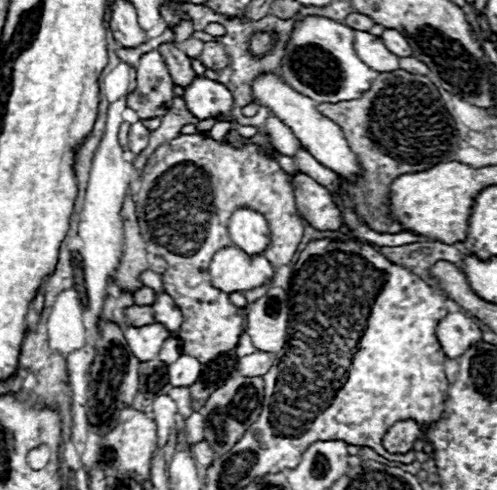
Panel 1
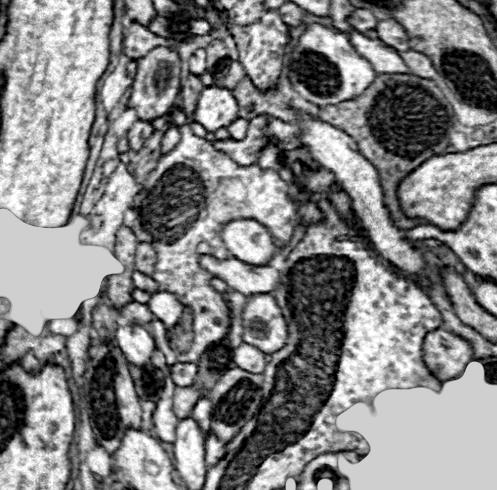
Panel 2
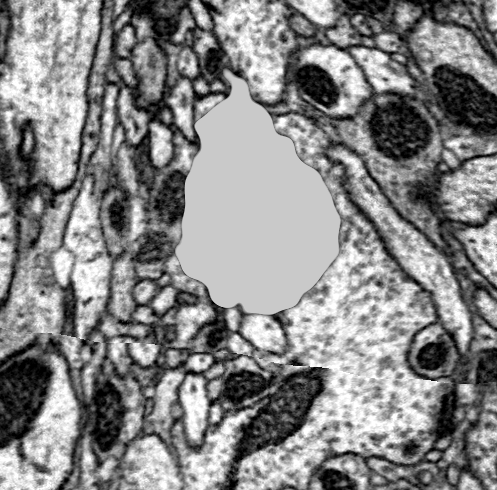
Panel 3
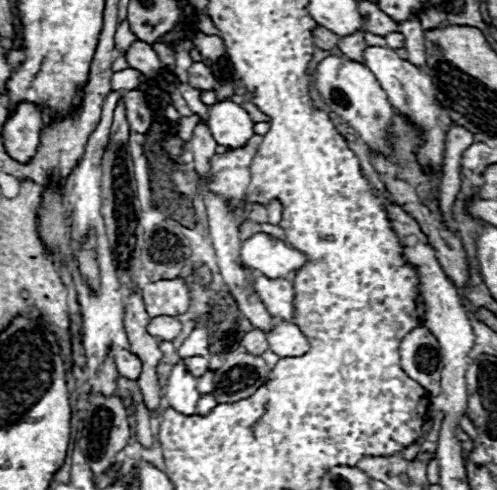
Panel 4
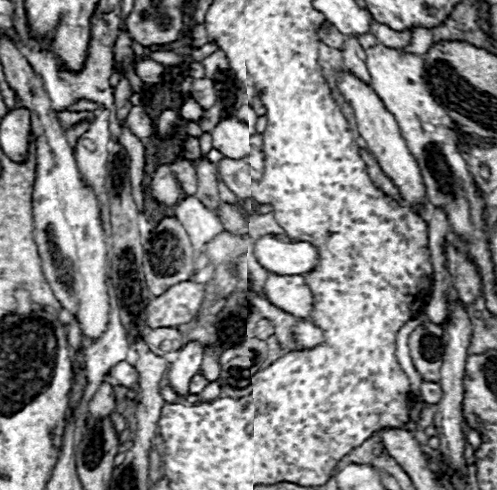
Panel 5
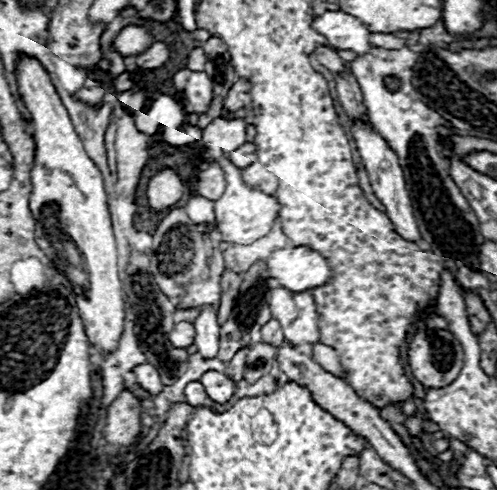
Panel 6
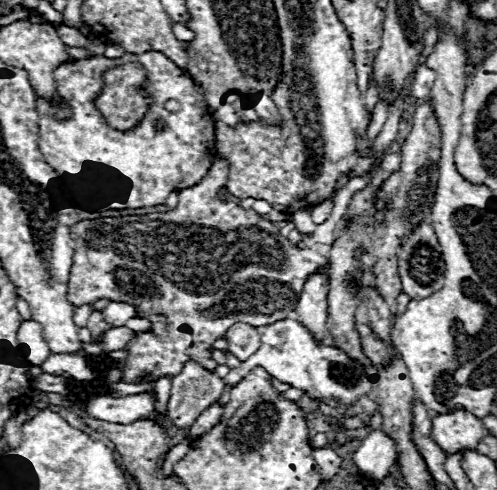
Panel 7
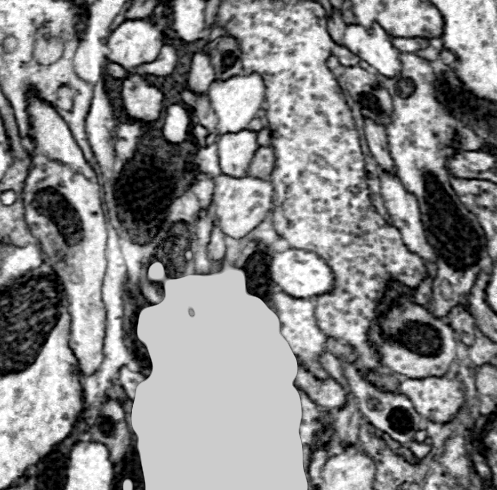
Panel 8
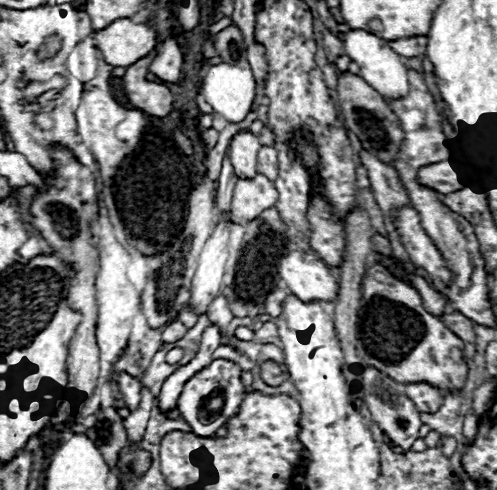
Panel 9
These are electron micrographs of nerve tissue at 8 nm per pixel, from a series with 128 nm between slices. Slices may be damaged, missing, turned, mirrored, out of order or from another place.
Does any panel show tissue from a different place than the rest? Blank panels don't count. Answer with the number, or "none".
7

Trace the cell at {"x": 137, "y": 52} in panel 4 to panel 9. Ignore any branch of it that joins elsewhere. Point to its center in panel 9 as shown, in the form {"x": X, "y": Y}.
{"x": 168, "y": 64}

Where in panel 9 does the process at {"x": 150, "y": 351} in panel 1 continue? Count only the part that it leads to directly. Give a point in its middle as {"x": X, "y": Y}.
{"x": 131, "y": 387}

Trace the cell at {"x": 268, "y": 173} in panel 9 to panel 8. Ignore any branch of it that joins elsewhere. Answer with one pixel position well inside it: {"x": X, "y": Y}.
{"x": 261, "y": 167}

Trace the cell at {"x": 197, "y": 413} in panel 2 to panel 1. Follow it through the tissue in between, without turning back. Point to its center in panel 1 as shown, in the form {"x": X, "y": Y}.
{"x": 195, "y": 425}

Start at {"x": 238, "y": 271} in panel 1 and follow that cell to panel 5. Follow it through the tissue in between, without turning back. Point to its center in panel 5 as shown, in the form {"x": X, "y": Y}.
{"x": 289, "y": 291}

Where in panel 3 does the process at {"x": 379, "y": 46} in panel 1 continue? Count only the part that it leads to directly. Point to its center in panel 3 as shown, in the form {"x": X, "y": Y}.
{"x": 385, "y": 76}

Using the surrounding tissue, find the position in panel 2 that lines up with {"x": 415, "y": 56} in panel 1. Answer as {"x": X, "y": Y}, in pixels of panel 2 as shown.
{"x": 413, "y": 50}

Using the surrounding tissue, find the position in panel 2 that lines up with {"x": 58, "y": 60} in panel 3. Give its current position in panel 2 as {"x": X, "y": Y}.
{"x": 65, "y": 62}

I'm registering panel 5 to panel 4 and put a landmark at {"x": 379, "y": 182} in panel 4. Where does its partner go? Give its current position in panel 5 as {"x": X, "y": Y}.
{"x": 383, "y": 177}

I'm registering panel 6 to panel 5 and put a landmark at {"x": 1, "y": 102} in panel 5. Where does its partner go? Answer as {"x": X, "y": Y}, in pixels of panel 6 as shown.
{"x": 9, "y": 98}

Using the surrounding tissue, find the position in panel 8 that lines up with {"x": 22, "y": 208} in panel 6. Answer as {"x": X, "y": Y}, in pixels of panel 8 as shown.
{"x": 13, "y": 200}

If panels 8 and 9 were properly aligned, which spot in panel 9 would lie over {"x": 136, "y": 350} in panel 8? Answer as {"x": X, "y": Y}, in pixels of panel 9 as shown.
{"x": 134, "y": 345}

